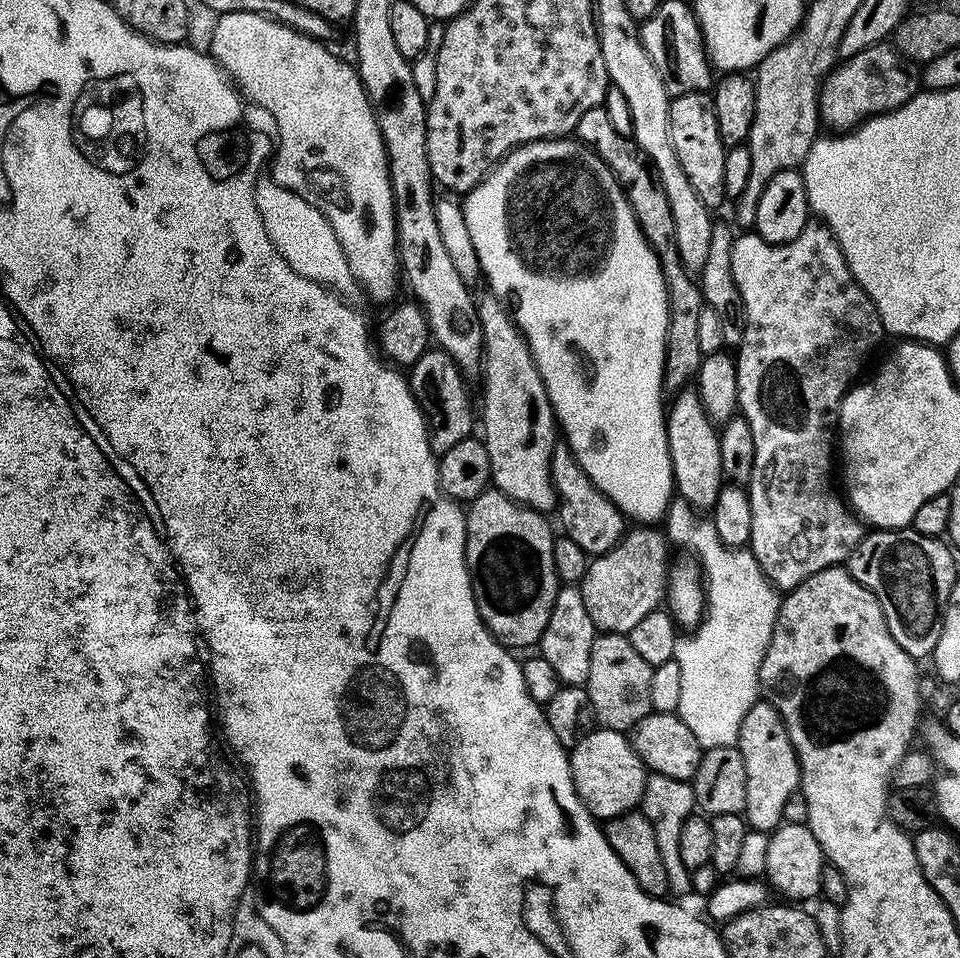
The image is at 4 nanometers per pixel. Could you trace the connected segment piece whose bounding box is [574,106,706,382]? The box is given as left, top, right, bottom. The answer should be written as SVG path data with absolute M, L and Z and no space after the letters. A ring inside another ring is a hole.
M604 107L591 108L578 118L575 139L581 140L587 148L593 148L606 166L618 178L626 198L636 215L638 226L646 238L646 242L656 251L664 281L668 287L668 333L664 343L664 378L665 381L691 381L700 369L702 354L698 350L698 317L705 308L700 293L700 285L693 273L682 266L682 258L678 258L678 242L674 242L674 218L670 214L670 202L666 198L666 190L662 190L662 182L658 178L658 170L652 160L638 146L631 136L618 134L614 130L614 122L610 122L610 114Z

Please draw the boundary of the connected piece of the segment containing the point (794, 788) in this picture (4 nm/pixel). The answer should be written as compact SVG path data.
M757 702L742 718L738 749L746 768L746 806L743 815L749 829L763 834L780 827L786 802L797 795L800 786L800 764L780 713L768 702Z

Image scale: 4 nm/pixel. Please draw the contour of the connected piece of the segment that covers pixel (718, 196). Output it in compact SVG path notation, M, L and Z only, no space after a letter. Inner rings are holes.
M707 91L671 97L670 142L674 146L674 154L678 154L678 162L682 162L682 170L686 170L686 178L690 178L690 186L694 186L694 194L698 194L698 198L702 198L710 210L716 210L720 203L725 203L726 185L722 183L722 165L726 163L726 145L718 134L714 102Z

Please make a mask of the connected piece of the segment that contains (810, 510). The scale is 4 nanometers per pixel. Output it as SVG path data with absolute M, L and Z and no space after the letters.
M809 222L794 238L785 244L771 244L766 242L755 231L748 230L737 235L732 241L730 250L730 270L734 270L734 282L738 286L738 294L742 298L744 311L744 338L735 353L736 361L736 398L740 404L739 415L748 421L750 433L753 434L754 454L750 487L747 494L750 504L750 532L747 547L751 549L754 558L760 564L762 571L780 590L791 590L806 578L818 574L823 568L835 565L837 562L847 561L851 551L862 539L862 524L855 515L840 516L840 500L832 493L832 448L834 452L834 429L838 424L840 403L849 388L857 383L860 371L868 360L868 355L880 344L880 336L885 335L884 325L880 323L880 315L876 312L874 302L858 286L854 274L850 274L850 266L838 246L836 236L827 226L820 222Z

